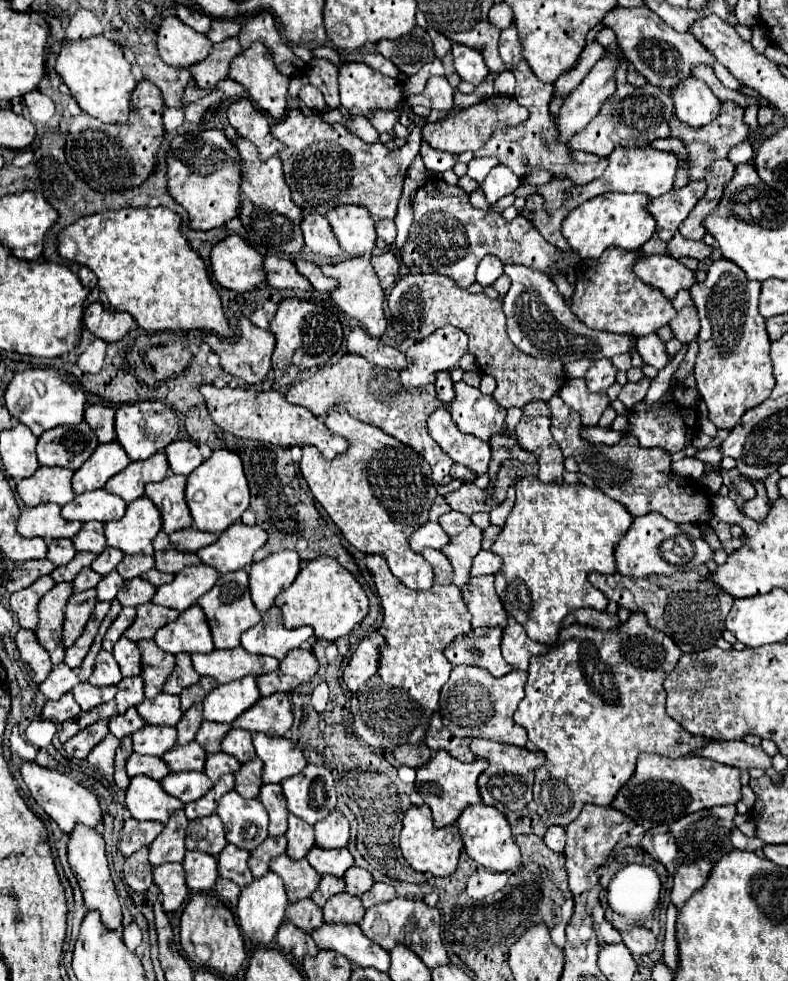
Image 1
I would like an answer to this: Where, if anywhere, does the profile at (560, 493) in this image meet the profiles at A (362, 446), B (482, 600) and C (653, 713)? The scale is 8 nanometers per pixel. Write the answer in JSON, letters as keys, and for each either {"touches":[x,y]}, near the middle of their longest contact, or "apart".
{"A":"apart","B":{"touches":[499,597]},"C":{"touches":[557,637]}}

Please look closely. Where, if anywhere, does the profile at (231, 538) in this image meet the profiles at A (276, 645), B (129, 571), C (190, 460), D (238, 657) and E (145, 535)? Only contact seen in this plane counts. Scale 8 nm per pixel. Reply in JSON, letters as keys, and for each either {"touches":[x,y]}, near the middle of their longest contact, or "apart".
{"A":"apart","B":"apart","C":"apart","D":"apart","E":"apart"}

